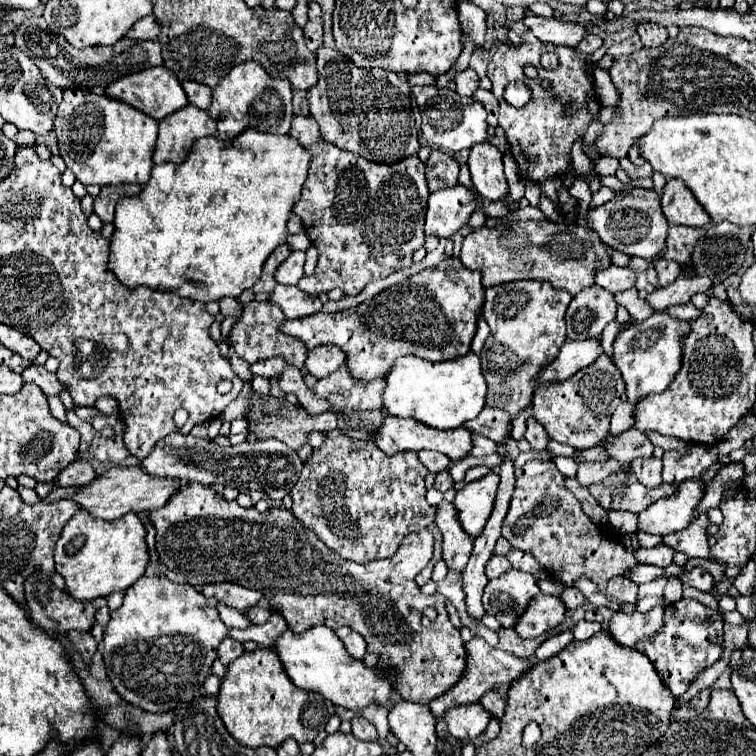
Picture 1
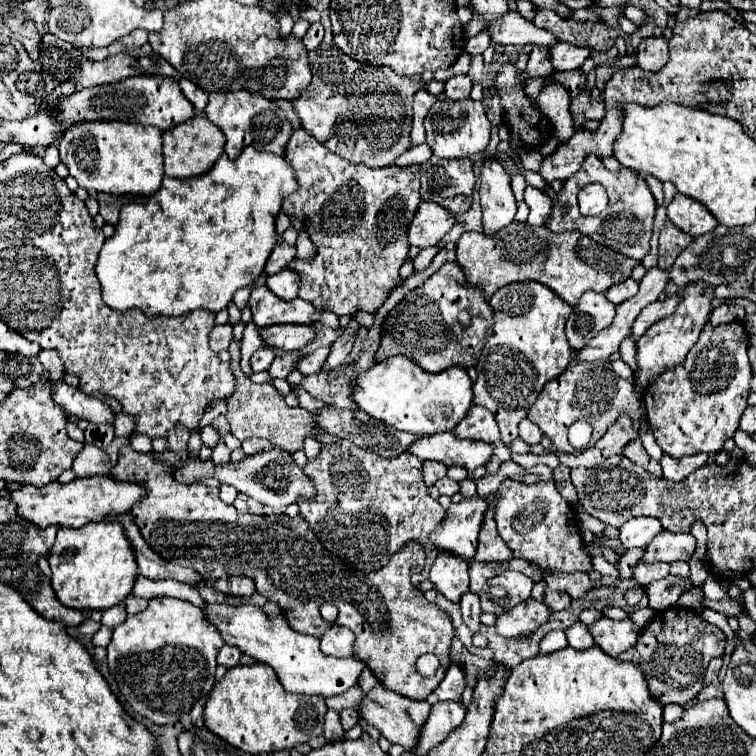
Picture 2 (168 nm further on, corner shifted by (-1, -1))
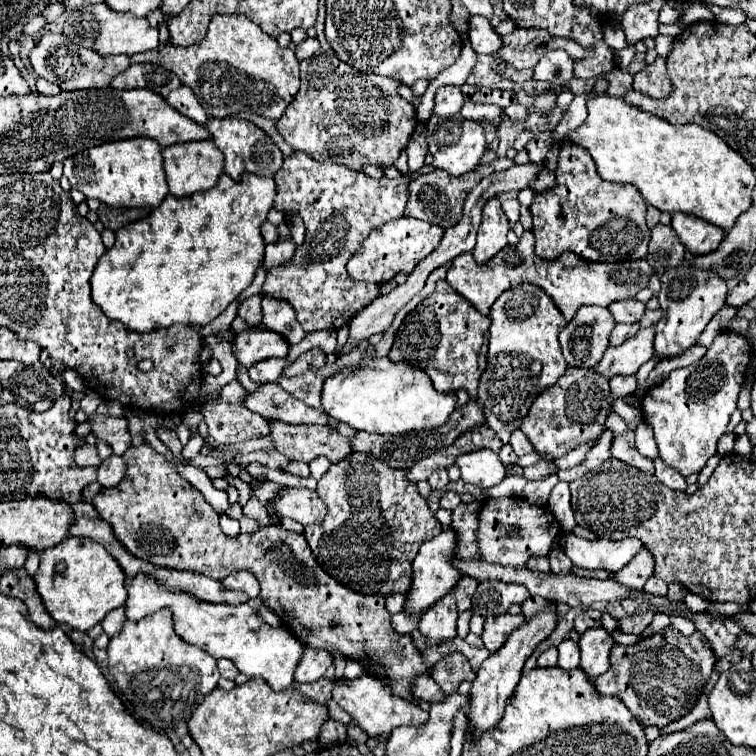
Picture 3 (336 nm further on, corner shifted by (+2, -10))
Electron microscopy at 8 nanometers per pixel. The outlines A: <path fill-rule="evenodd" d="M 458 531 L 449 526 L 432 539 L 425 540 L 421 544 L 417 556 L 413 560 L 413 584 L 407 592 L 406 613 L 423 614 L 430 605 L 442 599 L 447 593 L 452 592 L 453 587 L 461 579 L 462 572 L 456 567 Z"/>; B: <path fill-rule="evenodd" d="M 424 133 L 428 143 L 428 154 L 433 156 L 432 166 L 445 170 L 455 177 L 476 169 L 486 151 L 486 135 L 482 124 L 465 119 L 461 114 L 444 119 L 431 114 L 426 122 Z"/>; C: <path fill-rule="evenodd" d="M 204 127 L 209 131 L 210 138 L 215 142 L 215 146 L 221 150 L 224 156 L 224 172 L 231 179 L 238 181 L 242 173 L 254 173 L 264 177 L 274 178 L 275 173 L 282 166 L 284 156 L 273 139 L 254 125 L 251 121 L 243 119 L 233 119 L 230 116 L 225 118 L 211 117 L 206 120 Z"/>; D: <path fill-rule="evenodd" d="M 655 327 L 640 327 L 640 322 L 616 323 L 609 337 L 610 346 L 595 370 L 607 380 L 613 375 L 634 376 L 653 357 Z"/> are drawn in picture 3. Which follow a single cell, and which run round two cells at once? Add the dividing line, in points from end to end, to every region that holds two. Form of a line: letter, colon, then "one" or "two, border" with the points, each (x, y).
A: one
B: one
C: one
D: two, border (640, 327), (632, 336), (620, 344), (610, 346)

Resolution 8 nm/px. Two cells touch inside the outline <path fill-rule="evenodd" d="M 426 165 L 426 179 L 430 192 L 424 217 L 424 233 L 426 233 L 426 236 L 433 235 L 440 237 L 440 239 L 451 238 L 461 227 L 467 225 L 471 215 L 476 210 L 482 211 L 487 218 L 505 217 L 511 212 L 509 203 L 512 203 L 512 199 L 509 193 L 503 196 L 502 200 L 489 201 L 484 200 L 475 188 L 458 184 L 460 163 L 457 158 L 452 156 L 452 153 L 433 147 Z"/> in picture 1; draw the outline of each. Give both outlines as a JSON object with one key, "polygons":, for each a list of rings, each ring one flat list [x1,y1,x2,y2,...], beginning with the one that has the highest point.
{"polygons":[[[433,147,426,161,426,179,429,192,458,184,460,163,452,153]],[[460,184,430,192,424,217,424,233,426,233,426,236,433,235,440,237,440,239,451,238,461,227,467,225,474,211,482,211,487,218,505,217,511,212,509,203,512,203,509,193,503,196,502,200,489,201,484,200,475,188,464,187]]]}

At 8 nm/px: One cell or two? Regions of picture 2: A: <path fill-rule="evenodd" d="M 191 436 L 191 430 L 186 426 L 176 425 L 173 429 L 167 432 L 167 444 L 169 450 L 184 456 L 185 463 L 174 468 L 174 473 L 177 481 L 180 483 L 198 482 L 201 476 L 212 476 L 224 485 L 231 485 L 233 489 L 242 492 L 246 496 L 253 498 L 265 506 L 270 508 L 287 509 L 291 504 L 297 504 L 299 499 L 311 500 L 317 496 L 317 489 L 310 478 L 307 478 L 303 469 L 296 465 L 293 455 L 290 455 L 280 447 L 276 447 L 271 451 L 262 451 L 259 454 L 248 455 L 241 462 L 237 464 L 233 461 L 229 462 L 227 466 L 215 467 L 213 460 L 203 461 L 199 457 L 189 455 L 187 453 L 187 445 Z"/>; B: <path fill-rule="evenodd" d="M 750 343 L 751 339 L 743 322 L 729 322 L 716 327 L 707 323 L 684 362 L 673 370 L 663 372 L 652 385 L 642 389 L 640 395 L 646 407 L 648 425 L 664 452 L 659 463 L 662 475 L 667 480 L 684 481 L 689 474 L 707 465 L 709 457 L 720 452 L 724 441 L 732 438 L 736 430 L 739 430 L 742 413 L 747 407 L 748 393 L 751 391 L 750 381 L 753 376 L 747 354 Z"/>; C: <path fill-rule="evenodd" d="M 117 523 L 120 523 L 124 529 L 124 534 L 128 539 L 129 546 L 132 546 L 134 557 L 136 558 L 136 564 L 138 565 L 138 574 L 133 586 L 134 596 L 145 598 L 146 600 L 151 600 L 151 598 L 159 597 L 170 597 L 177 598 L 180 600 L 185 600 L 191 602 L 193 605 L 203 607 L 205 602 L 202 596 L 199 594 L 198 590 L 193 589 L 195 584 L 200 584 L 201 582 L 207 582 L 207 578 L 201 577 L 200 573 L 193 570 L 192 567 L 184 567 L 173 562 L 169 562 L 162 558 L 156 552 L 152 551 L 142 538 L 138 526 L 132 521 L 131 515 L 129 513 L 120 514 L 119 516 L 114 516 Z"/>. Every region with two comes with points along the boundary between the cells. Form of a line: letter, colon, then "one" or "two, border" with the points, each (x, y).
A: one
B: two, border (664, 454), (667, 453), (673, 457), (681, 457), (683, 455), (704, 452), (711, 456)
C: two, border (139, 576), (150, 579), (176, 579), (193, 586)

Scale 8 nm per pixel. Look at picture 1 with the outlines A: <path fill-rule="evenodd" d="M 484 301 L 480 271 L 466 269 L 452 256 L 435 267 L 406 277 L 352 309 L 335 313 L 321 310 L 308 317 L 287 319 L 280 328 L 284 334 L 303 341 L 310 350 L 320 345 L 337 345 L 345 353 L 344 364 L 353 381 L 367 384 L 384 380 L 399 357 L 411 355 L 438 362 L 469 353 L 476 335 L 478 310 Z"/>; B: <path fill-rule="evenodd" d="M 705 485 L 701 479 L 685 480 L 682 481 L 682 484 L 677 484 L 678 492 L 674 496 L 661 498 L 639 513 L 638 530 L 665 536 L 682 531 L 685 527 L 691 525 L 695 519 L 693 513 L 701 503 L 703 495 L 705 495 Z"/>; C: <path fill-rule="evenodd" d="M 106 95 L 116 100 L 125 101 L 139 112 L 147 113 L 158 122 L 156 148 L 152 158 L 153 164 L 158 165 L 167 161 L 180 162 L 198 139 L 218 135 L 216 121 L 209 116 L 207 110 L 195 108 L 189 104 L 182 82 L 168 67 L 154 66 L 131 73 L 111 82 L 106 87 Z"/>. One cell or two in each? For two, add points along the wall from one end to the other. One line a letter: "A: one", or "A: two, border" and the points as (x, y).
A: one
B: one
C: two, border (188, 104), (170, 112), (158, 122)

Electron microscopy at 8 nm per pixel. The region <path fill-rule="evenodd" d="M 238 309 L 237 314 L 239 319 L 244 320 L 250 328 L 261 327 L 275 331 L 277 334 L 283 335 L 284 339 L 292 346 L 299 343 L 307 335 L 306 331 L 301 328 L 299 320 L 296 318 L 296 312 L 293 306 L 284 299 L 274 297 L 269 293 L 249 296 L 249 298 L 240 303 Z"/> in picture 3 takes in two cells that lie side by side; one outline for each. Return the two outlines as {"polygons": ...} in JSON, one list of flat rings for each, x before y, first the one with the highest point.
{"polygons":[[[269,293,262,294,262,324,261,328,270,329,283,335,290,345,296,345,304,337,306,331,301,328,296,312,289,302]],[[262,294,252,295,240,303,237,314,250,328,261,327]]]}

